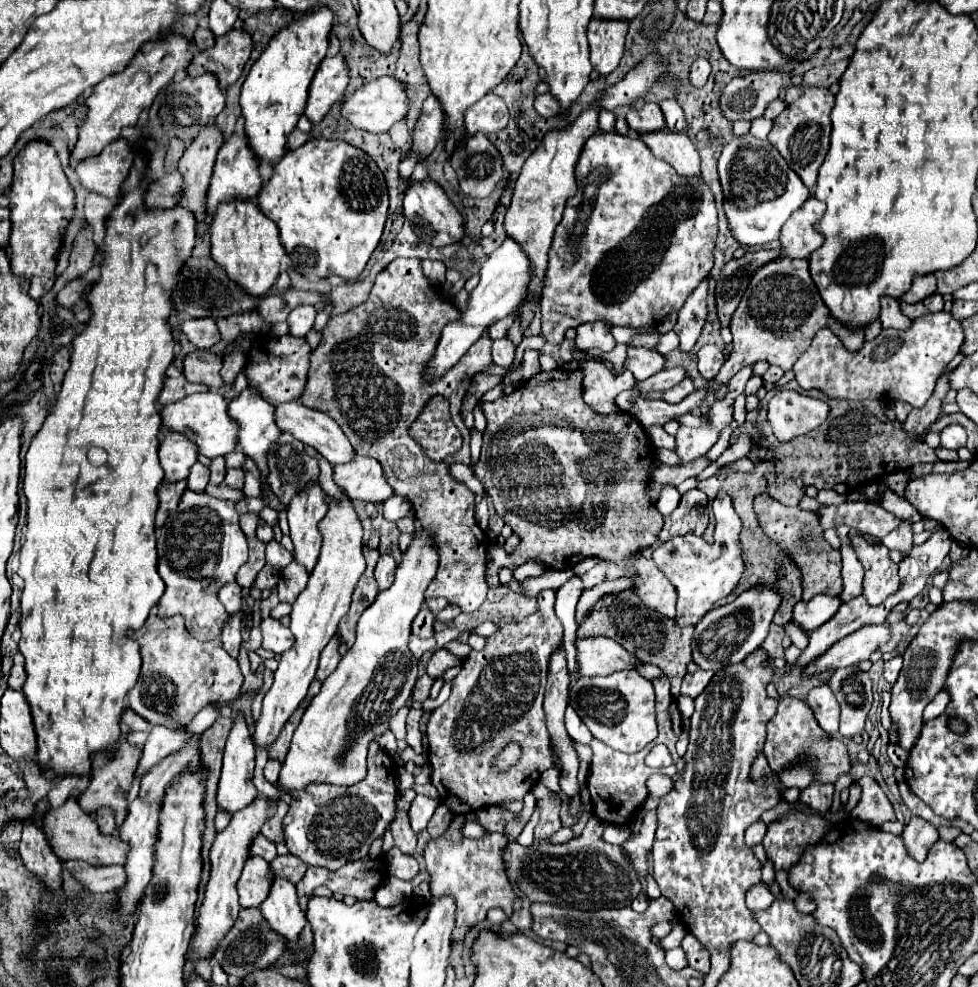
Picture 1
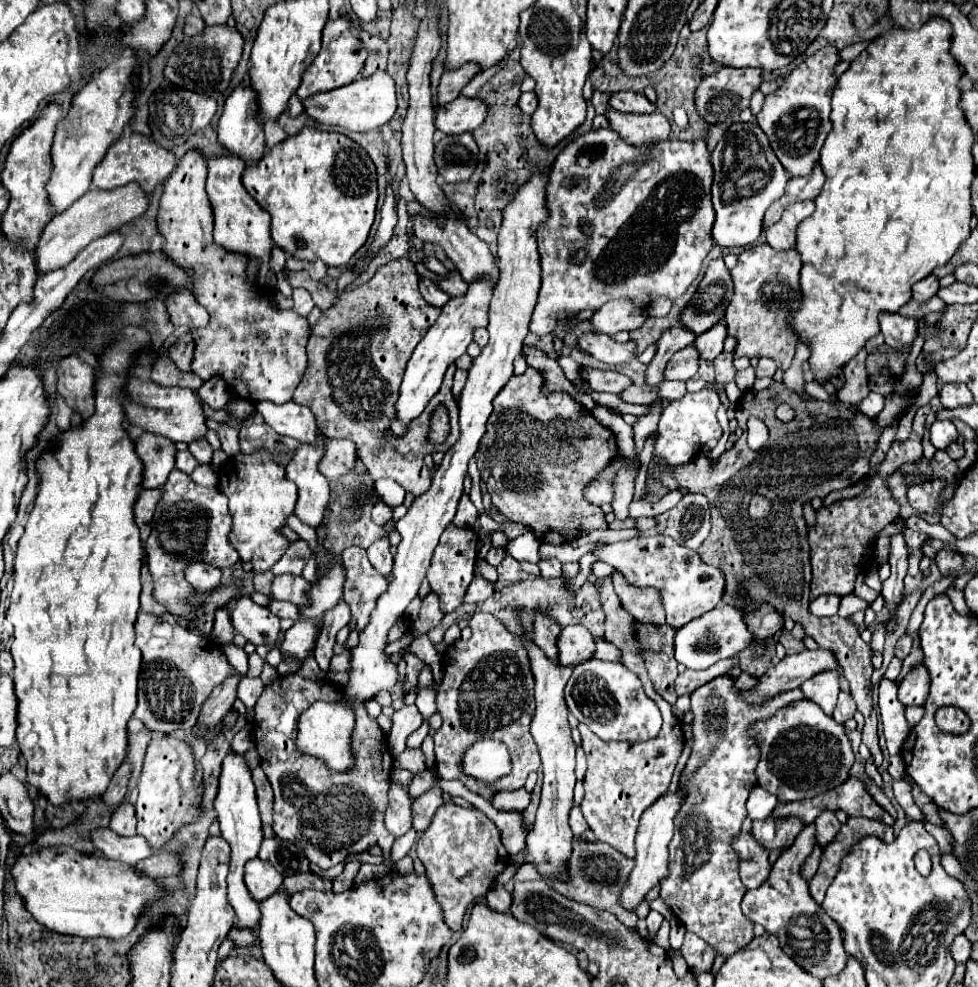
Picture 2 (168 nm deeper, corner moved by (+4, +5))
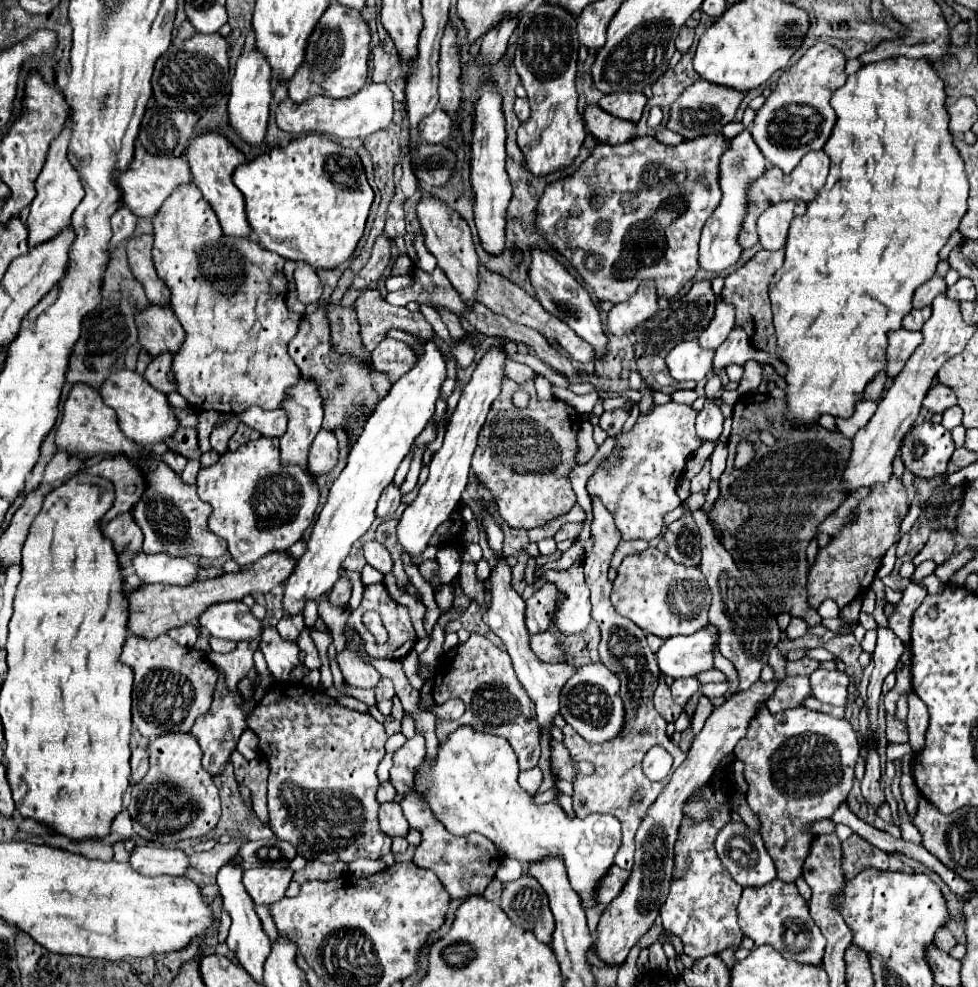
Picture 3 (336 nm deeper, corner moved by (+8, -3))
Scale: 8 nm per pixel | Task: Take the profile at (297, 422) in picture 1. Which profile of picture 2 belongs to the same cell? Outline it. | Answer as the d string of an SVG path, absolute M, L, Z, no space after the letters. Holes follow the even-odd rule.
M259 401L257 411L263 415L265 423L273 427L279 435L293 437L297 441L315 441L317 425L311 409L299 405L295 401L287 401L283 405L275 405L271 401Z

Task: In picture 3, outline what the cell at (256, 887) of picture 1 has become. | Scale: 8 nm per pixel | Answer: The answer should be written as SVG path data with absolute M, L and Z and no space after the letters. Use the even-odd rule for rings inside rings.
M249 869L243 873L243 885L255 905L271 905L285 897L293 871L289 869Z

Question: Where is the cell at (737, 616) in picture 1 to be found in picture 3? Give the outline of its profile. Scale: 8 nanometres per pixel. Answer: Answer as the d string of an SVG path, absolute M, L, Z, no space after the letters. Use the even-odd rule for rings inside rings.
M707 625L693 635L669 637L657 651L659 669L671 677L693 677L713 669L715 647L719 645L719 629Z

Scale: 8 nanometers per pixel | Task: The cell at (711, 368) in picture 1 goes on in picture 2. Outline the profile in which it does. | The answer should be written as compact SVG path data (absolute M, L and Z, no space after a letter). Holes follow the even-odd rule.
M723 321L715 323L709 331L695 337L695 347L701 353L701 359L713 361L723 351L723 341L727 337L727 327Z

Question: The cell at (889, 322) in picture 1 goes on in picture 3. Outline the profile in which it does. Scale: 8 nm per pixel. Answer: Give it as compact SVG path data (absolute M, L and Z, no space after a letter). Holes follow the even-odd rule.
M897 329L889 333L889 345L887 345L887 377L893 379L903 369L911 353L921 345L921 333L919 331L907 331Z

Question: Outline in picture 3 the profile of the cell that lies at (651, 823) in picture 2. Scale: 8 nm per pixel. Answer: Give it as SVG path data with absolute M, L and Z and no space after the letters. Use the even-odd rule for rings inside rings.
M759 679L755 685L751 685L751 689L739 691L733 697L729 697L721 707L715 707L703 731L695 737L683 765L677 767L677 771L673 773L671 781L665 785L657 801L651 805L651 809L647 809L647 817L643 817L637 829L637 835L635 835L635 865L631 869L631 875L627 883L623 885L619 897L615 897L603 911L599 927L597 927L595 951L599 953L599 959L603 959L605 963L621 965L627 959L631 947L653 925L659 913L659 907L669 893L671 867L673 867L673 845L675 845L677 831L683 819L685 803L691 799L695 789L711 781L711 775L717 769L721 757L733 751L737 741L745 737L749 729L749 721L753 721L755 713L759 713L759 709L773 697L779 683L781 683L779 679L771 679L767 683Z

